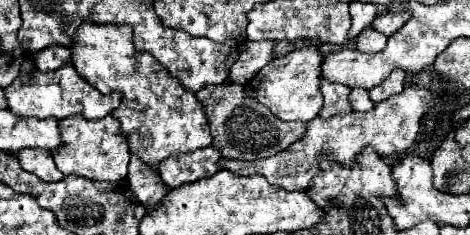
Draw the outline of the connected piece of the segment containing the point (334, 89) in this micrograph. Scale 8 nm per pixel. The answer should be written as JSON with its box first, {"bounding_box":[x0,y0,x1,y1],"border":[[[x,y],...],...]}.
{"bounding_box":[320,80,352,120],"border":[[[322,80],[320,90],[324,94],[324,106],[320,110],[320,116],[324,120],[328,120],[332,116],[338,116],[338,114],[350,114],[352,112],[352,106],[348,102],[350,88],[340,86],[340,84],[330,84],[330,82]]]}

